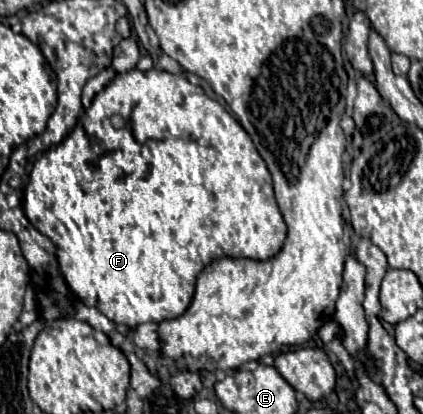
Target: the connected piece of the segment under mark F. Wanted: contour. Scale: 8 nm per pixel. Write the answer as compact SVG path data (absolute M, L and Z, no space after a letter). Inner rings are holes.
M132 69L126 75L118 75L104 91L100 91L94 97L90 109L86 109L71 132L60 145L50 147L36 157L30 173L30 183L24 191L22 209L30 223L38 227L38 231L42 231L46 237L50 237L52 243L56 245L60 271L74 297L78 297L78 301L82 301L84 305L90 307L96 305L110 321L118 325L122 323L128 327L136 327L140 323L160 323L164 319L180 317L192 301L192 289L198 273L210 261L222 257L248 257L254 261L266 261L278 255L278 251L282 249L286 239L286 223L276 205L272 177L264 159L258 155L250 135L242 129L242 125L218 101L210 99L202 87L188 83L184 77L176 77L158 69L150 71ZM114 117L120 117L120 125L114 123L116 121ZM132 121L148 125L150 135L138 139L138 135L132 131Z

